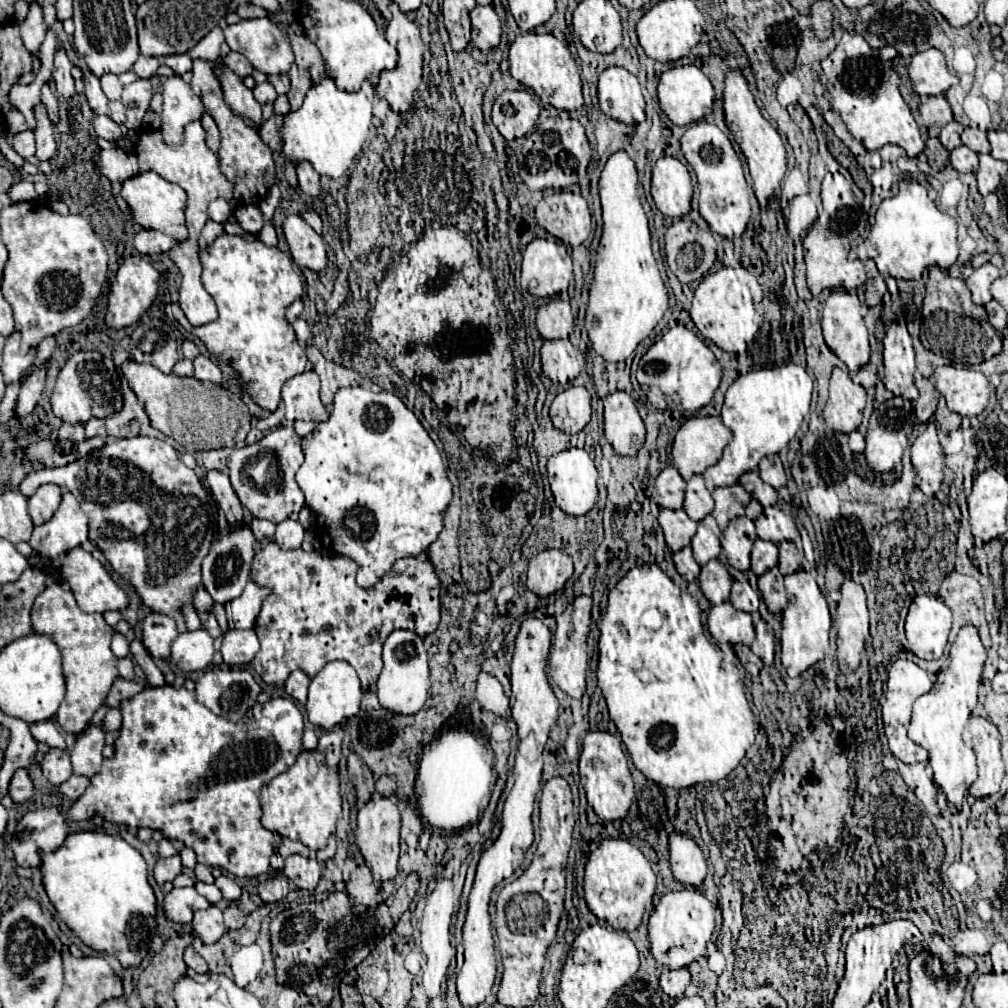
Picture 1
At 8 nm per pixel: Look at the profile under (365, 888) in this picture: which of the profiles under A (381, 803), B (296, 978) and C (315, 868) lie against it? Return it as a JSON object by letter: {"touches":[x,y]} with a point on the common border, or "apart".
{"A":{"touches":[371,874]},"B":{"touches":[360,904]},"C":"apart"}

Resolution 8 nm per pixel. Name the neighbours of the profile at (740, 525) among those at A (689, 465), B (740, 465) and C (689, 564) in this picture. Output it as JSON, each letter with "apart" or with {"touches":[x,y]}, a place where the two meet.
{"A":"apart","B":"apart","C":"apart"}

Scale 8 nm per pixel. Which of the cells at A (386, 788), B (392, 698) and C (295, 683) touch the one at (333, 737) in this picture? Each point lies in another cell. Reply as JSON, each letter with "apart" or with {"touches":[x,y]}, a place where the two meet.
{"A":"apart","B":"apart","C":"apart"}

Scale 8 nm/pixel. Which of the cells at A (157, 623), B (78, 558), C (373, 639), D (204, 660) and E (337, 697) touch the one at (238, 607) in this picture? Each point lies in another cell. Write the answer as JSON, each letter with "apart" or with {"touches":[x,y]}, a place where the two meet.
{"A":"apart","B":"apart","C":{"touches":[259,611]},"D":"apart","E":"apart"}

